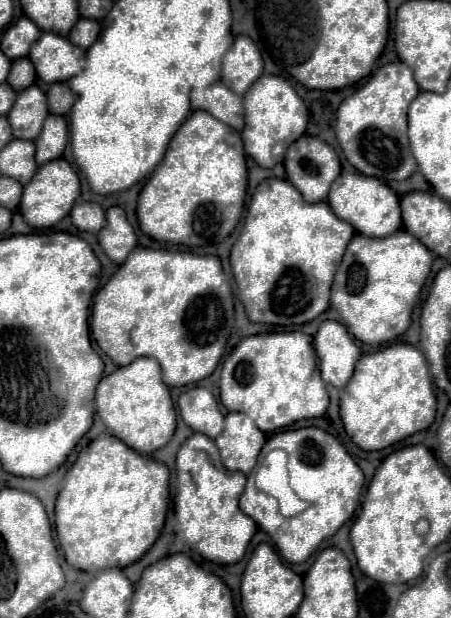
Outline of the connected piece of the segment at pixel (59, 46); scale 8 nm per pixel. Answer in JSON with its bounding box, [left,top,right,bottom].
[29,34,85,82]

